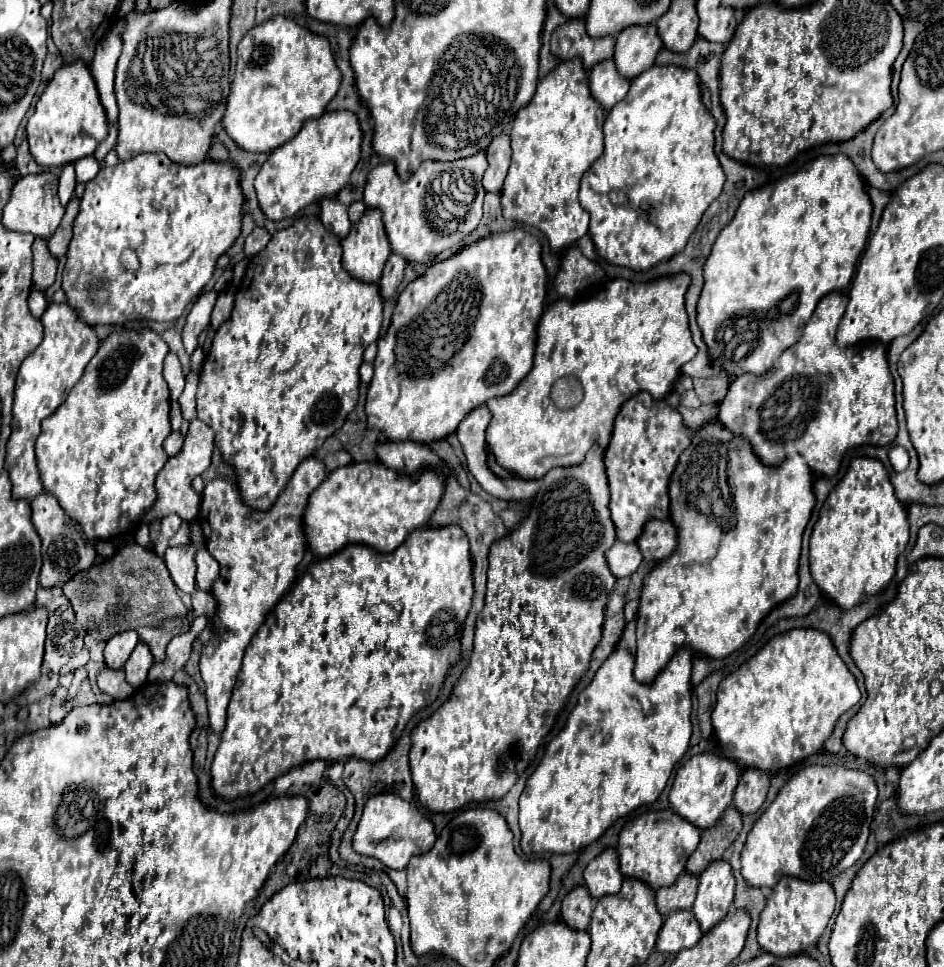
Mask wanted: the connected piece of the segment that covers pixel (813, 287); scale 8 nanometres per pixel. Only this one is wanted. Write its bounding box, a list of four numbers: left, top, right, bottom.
[698,153,872,375]

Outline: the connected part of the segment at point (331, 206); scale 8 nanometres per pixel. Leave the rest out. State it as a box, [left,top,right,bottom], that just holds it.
[320,199,350,237]

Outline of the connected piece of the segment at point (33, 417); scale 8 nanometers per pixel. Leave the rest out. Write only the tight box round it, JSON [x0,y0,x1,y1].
[6,303,100,499]

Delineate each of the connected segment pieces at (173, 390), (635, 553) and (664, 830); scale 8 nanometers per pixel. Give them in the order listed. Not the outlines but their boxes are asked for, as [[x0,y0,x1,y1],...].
[[164,353,184,401],[606,539,642,579],[618,809,700,889]]

